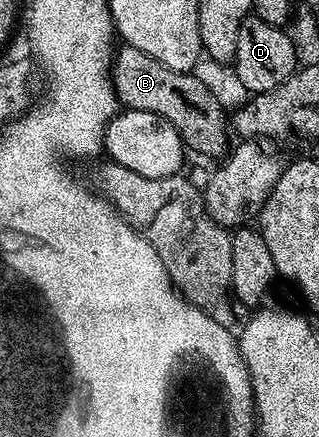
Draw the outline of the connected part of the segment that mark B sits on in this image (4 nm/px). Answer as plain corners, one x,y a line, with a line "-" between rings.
123,45
120,48
114,52
111,64
111,84
115,86
116,100
132,111
163,115
165,121
181,133
183,146
188,152
196,151
215,160
226,156
229,151
229,115
223,112
218,97
198,79
198,74
169,69
136,47

